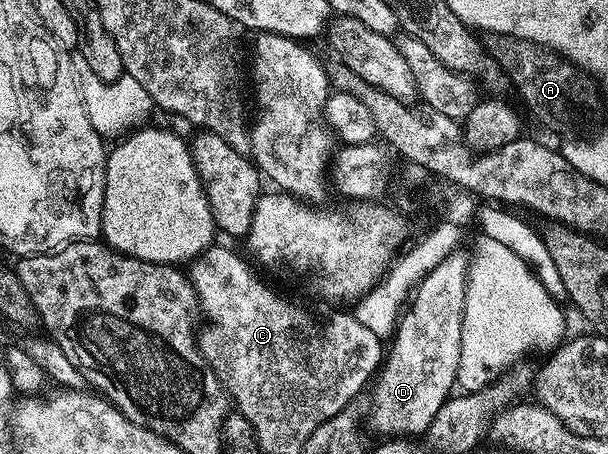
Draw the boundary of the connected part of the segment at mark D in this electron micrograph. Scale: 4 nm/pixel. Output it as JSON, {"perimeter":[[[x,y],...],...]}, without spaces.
{"perimeter":[[[453,253],[443,259],[439,264],[432,269],[431,272],[425,277],[424,280],[420,281],[415,288],[412,295],[412,300],[409,305],[405,308],[405,311],[399,318],[398,327],[395,330],[395,334],[391,340],[392,347],[388,349],[387,355],[383,360],[381,367],[377,375],[375,376],[374,385],[374,413],[371,417],[368,417],[368,421],[371,421],[373,427],[386,434],[394,437],[413,437],[412,435],[425,434],[427,427],[431,425],[432,419],[435,418],[436,412],[443,406],[447,398],[451,396],[453,388],[457,384],[459,363],[460,363],[460,335],[463,329],[463,309],[464,309],[464,295],[466,294],[466,271],[469,265],[467,256],[461,253]]]}

